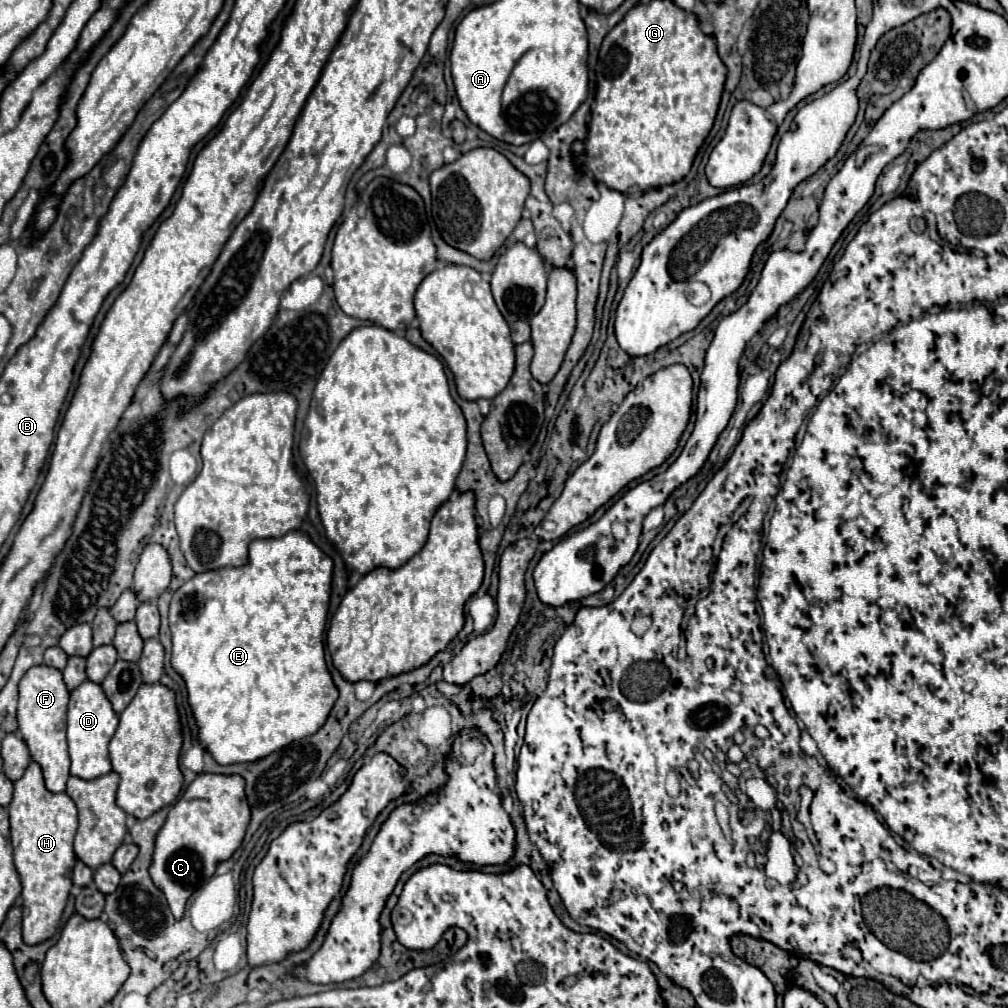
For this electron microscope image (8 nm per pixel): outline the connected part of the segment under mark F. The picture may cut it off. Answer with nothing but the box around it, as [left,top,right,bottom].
[18,666,70,792]

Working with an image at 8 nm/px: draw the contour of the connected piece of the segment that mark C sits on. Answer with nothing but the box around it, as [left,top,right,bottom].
[150,774,250,918]

